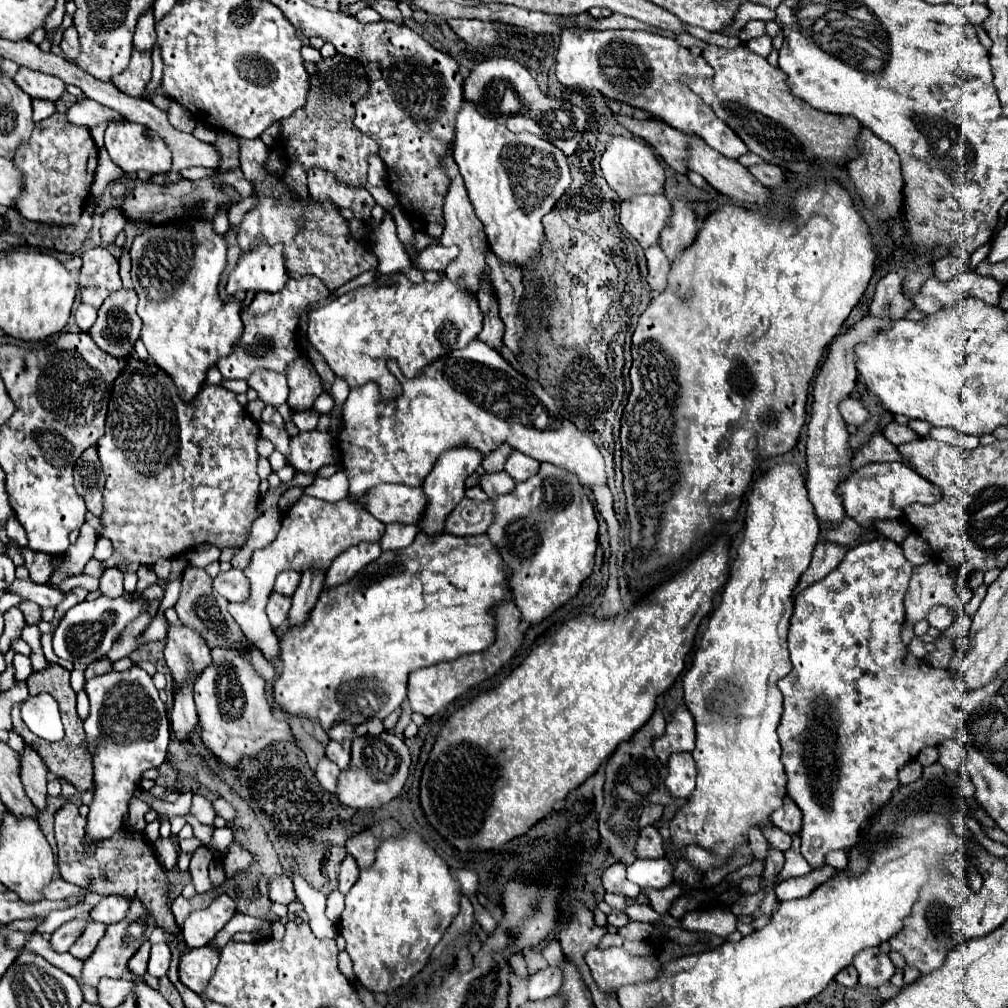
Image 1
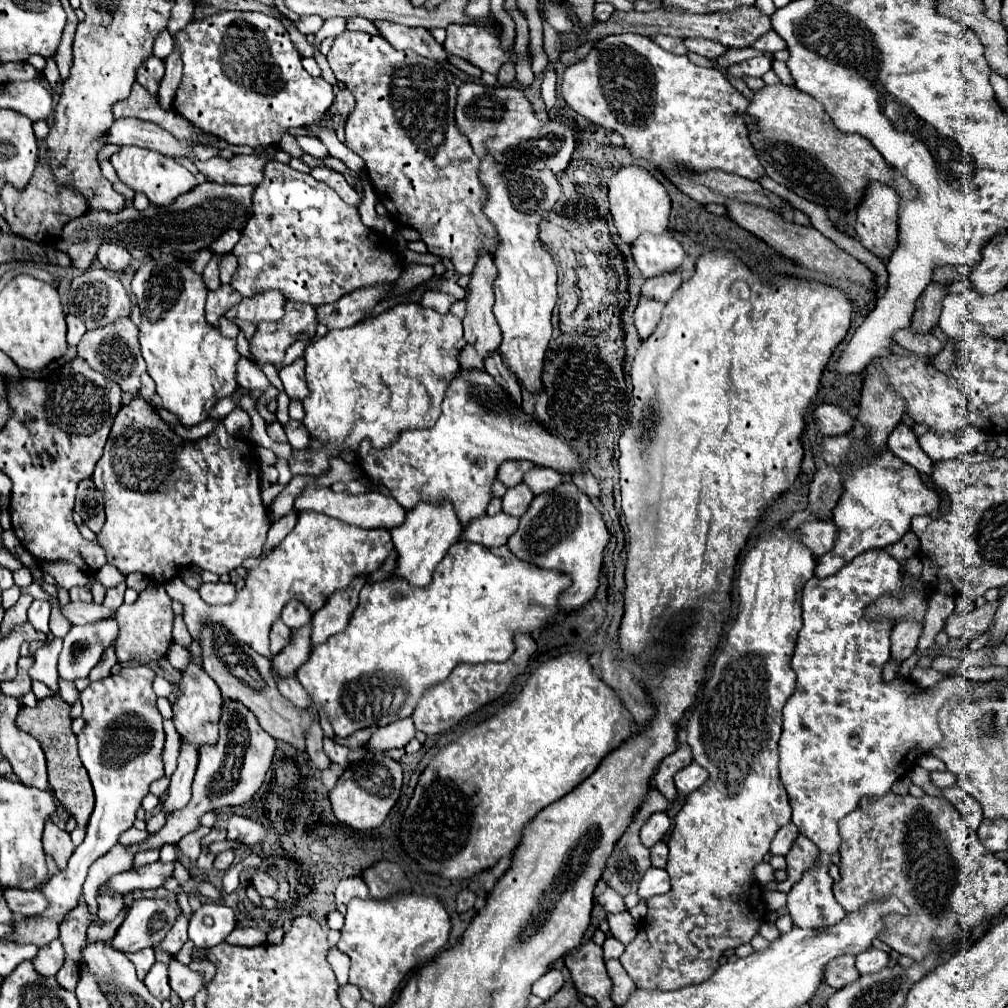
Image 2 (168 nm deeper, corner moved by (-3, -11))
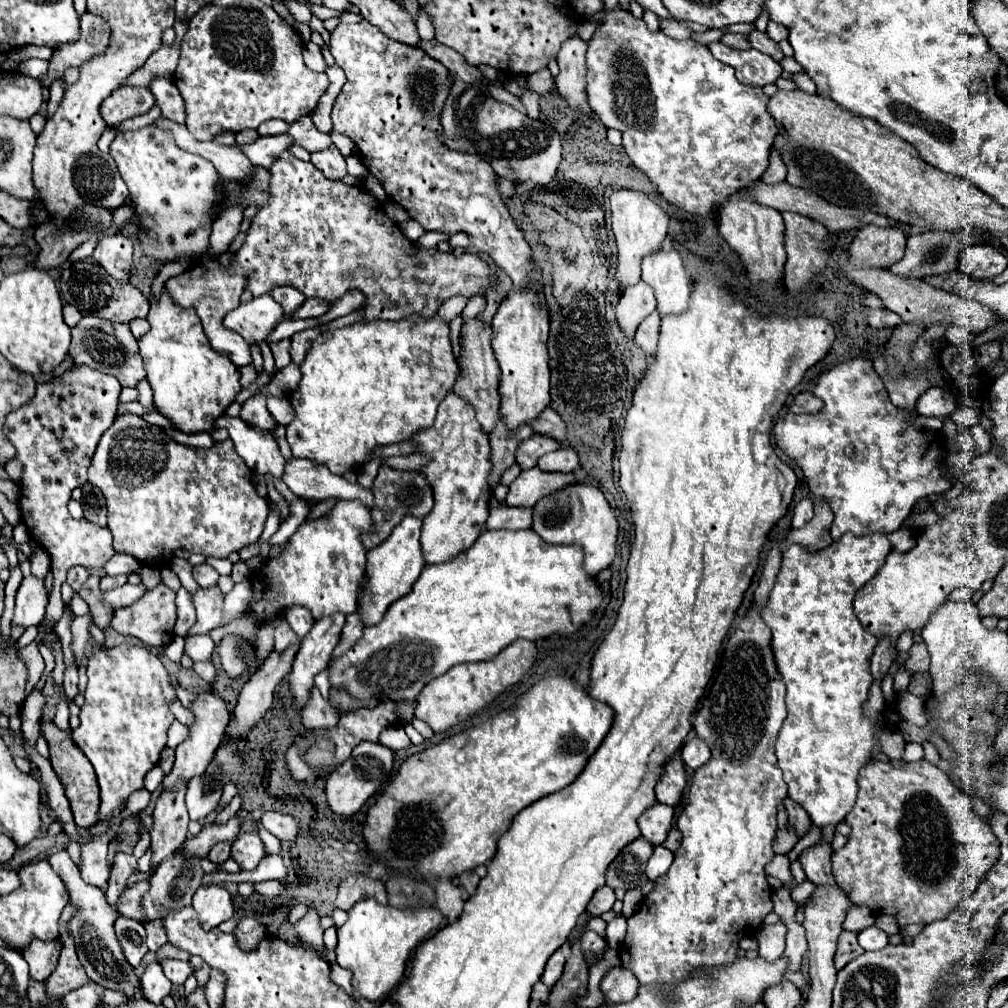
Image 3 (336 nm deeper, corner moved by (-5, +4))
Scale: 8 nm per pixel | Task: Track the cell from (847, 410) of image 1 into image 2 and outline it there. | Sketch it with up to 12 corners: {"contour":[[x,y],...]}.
{"contour":[[838,405],[816,407],[820,433],[830,437],[854,429],[856,417]]}

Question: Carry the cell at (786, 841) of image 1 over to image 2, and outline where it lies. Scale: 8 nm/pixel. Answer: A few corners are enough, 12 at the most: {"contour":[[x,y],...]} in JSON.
{"contour":[[794,823],[776,833],[770,853],[786,855],[790,851],[798,829]]}

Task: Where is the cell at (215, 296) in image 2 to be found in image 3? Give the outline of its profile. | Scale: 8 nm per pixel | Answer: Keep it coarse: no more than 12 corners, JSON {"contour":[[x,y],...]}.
{"contour":[[210,258],[168,278],[174,304],[194,308],[210,346],[236,366],[250,346],[224,328],[244,280]]}

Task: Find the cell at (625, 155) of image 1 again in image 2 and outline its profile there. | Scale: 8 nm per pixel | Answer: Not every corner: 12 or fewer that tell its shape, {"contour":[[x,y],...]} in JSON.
{"contour":[[640,165],[608,177],[620,237],[668,229],[666,187]]}

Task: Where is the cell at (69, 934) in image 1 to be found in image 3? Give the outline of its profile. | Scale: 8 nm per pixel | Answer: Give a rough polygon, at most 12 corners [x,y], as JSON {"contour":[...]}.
{"contour":[[34,940],[24,952],[30,976],[44,982],[58,964],[60,940]]}

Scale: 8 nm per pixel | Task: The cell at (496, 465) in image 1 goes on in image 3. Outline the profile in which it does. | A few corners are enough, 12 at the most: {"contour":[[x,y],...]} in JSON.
{"contour":[[542,434],[524,440],[516,462],[528,470],[546,452],[562,448]]}

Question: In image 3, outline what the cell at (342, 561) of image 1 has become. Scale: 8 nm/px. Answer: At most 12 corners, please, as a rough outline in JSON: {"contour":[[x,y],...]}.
{"contour":[[336,612],[314,622],[302,640],[288,686],[302,708],[314,676],[340,640],[346,616]]}

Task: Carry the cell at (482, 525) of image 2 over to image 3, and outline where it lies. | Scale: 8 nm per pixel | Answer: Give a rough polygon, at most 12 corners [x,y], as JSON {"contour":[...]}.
{"contour":[[494,506],[490,530],[532,526],[532,508]]}

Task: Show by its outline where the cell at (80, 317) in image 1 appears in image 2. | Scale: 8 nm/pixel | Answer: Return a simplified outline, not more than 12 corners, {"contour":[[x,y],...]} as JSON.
{"contour":[[68,315],[68,343],[76,345],[86,325],[76,315]]}

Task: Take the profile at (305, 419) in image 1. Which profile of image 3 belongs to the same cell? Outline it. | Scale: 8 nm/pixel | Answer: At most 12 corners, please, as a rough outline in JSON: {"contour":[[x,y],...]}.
{"contour":[[266,396],[266,408],[276,424],[292,422],[286,398]]}

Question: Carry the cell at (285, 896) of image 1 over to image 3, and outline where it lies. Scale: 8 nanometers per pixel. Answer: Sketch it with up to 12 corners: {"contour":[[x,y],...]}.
{"contour":[[238,834],[230,856],[242,870],[256,870],[266,856],[258,834]]}

